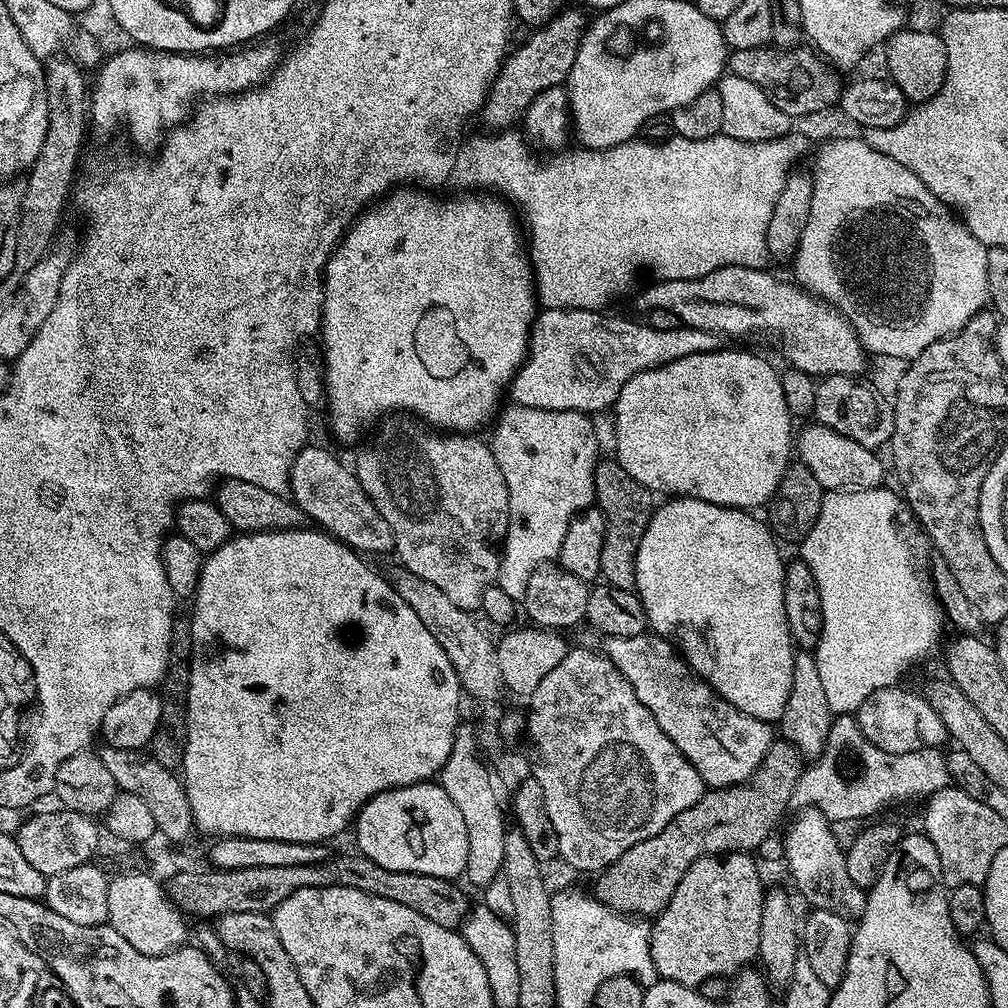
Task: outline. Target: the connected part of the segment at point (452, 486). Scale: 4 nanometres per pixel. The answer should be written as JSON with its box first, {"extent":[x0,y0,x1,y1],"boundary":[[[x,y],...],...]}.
{"extent":[354,414,508,609],"boundary":[[[389,414],[379,421],[378,427],[368,445],[357,454],[354,471],[362,490],[378,506],[378,514],[386,518],[394,534],[399,563],[418,574],[418,578],[438,586],[454,606],[479,609],[482,594],[496,584],[508,529],[506,478],[498,470],[491,447],[476,434],[434,434],[429,425],[411,414]]]}

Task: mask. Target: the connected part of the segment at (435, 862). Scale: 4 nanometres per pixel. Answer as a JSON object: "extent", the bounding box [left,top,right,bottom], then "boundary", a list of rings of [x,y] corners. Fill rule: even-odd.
{"extent":[355,782,468,880],"boundary":[[[421,782],[380,792],[360,809],[355,828],[359,855],[378,862],[378,866],[386,866],[386,870],[434,874],[434,878],[447,880],[464,876],[468,853],[466,821],[438,782]]]}

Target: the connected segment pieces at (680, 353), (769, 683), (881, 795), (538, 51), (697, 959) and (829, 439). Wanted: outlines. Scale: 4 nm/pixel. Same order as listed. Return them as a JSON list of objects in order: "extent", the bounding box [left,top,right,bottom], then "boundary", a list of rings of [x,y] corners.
[{"extent":[510,308,721,414],"boundary":[[[544,308],[537,315],[528,338],[528,355],[516,369],[510,385],[512,404],[521,404],[542,410],[574,410],[585,414],[597,414],[603,408],[611,409],[616,403],[622,386],[634,378],[634,374],[651,368],[661,368],[678,358],[690,358],[690,354],[715,352],[721,347],[721,337],[715,332],[685,328],[654,330],[647,322],[623,320],[620,316],[604,316],[603,311],[591,312],[585,308]]]},{"extent":[635,496,797,721],"boundary":[[[692,496],[665,499],[665,504],[653,511],[650,526],[646,526],[646,534],[642,534],[642,542],[638,546],[636,559],[635,593],[640,597],[646,610],[648,628],[662,639],[672,643],[673,648],[683,656],[688,667],[706,681],[726,702],[730,702],[742,714],[750,714],[750,718],[779,721],[786,710],[786,698],[790,698],[790,682],[794,678],[794,658],[797,649],[792,642],[790,626],[786,622],[786,602],[784,601],[784,565],[785,557],[780,557],[781,545],[771,527],[763,519],[760,520],[751,511],[743,508],[727,508],[710,502],[695,500]]]},{"extent":[792,714,949,822],"boundary":[[[840,714],[833,719],[822,754],[809,763],[798,778],[792,804],[800,810],[816,808],[829,822],[863,821],[875,817],[879,813],[876,811],[888,802],[912,800],[915,796],[927,798],[949,784],[947,755],[940,748],[890,754],[865,738],[855,715]]]},{"extent":[482,6,585,130],"boundary":[[[568,6],[549,24],[537,27],[533,31],[536,33],[521,48],[513,47],[507,53],[504,65],[500,67],[500,73],[488,90],[488,97],[484,99],[482,117],[492,127],[489,129],[508,130],[519,125],[538,94],[561,87],[567,81],[574,58],[578,58],[578,46],[584,37],[585,27],[583,14]]]},{"extent":[652,852,766,989],"boundary":[[[725,852],[722,856],[703,856],[698,862],[694,862],[694,866],[690,866],[690,870],[686,870],[686,874],[682,878],[682,882],[678,882],[678,890],[674,890],[674,898],[670,898],[670,902],[664,907],[664,911],[655,917],[652,924],[652,957],[654,958],[654,966],[658,970],[661,980],[673,980],[678,982],[685,989],[699,989],[702,982],[706,982],[715,976],[723,976],[732,978],[741,970],[747,969],[748,964],[759,957],[759,931],[762,930],[762,914],[763,900],[766,893],[766,885],[760,881],[760,872],[756,869],[757,861],[746,852]]]},{"extent":[794,422,884,492],"boundary":[[[815,422],[809,428],[799,429],[794,448],[798,453],[799,463],[805,464],[818,478],[818,482],[830,492],[853,492],[854,490],[870,490],[881,487],[884,480],[884,464],[873,449],[854,442],[854,438],[846,438],[834,430]]]}]

